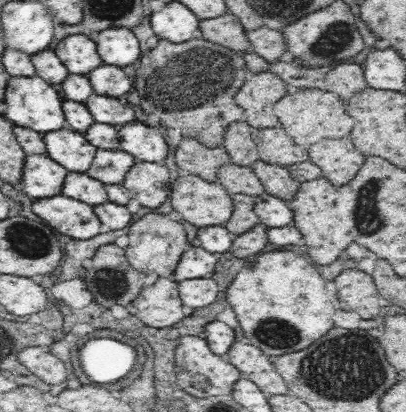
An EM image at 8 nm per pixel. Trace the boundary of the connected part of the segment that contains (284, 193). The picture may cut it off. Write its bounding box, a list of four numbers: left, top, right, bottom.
[251,159,299,200]

